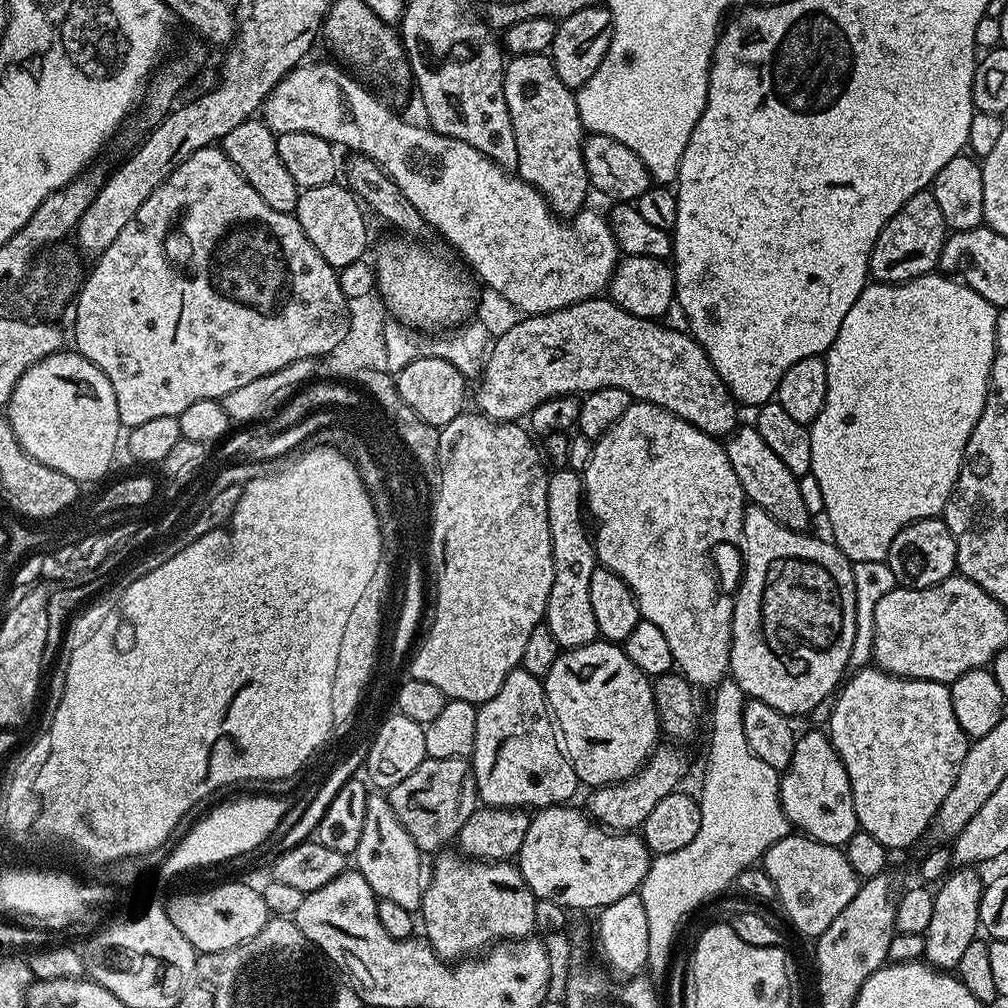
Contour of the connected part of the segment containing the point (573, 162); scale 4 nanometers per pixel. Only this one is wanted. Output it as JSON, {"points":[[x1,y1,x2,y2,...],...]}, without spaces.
{"points":[[542,52,512,56,504,65,504,89,518,146,515,171,520,179,541,192,557,216,575,216,585,207,590,185,584,161,586,129,578,114,573,89,558,78,551,55]]}

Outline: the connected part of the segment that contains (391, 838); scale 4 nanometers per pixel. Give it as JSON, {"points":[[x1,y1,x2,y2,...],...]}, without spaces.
{"points":[[369,795,366,802,366,818,362,821,362,838,358,838,358,846,354,853,355,871,370,882,370,890,380,900,395,902,405,910,415,913,420,907,422,895,422,876,420,880,420,847,406,834,406,828,394,814,387,795]]}

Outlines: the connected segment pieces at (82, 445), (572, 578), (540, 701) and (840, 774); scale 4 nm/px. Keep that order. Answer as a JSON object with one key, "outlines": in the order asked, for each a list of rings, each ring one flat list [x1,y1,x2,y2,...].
{"outlines":[[[61,350,30,366,30,370,26,370,26,374,22,374,14,386,6,405,6,415,22,450,30,454,30,458,42,462,42,466,50,466,50,470,58,470,66,474,66,478,74,478,78,482,100,480,112,472,115,443,122,436,114,386,110,386,110,378,106,378,98,366,91,364,79,352]],[[565,466,553,471,546,486,546,514,550,518,550,538,554,554,554,586,550,586,550,598,544,611,543,623,548,625,550,634,567,650,592,644,600,636,598,622,594,622,594,609,590,607,590,574,598,567,593,537,584,529,586,520,586,501,584,499,584,481,581,473]],[[522,667,515,668,510,674,506,674,502,690,498,690,498,694,494,694,494,698,490,698,485,704,479,705,476,713,478,731,474,734,474,750,470,763,481,805,513,810,539,810,571,801,571,796,575,794,576,788,578,789,576,772,572,769,572,761,562,751,558,729,550,715,541,677,526,674]],[[827,731,808,732,794,746,794,758,780,777,780,801,789,825,823,844,843,846,858,830,850,778]]]}

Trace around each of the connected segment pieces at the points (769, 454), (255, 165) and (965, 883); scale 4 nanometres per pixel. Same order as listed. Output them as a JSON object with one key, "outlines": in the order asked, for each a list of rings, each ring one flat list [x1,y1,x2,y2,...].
{"outlines":[[[754,426,737,427,736,431,727,437,726,447,730,466,734,474,738,474,738,482,742,486,745,497,762,510,766,510,770,518,774,518,774,522,795,532,807,533,808,523,814,520,814,513,806,510,799,479,790,470,786,470,782,458,778,458,778,454,774,454,774,450,766,446,762,434,758,434]],[[253,118,242,122,242,126,234,126,234,130,224,136,222,147,226,158,230,158,242,178,246,178,246,182,250,182,254,190,258,190,266,206,274,206,274,210,279,212,295,213,302,189,296,185,294,178,290,178,290,170,282,166,282,158,278,158,276,137,277,133,271,132,263,119]],[[975,867,957,868,951,874,943,877,940,889,935,889,932,901,934,902,934,915,930,917,930,926,924,937,926,950,923,959,934,968,941,970,955,970,958,962,962,962,962,954,970,946,970,942,977,939,978,929,980,928,980,899,984,893,985,881,980,880,980,876]]]}

